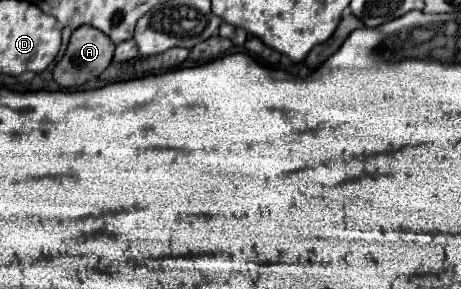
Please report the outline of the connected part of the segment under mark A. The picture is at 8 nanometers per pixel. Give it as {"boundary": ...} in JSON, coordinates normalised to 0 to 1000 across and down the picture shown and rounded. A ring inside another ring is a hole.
{"boundary":[[[206,93],[158,107],[137,204],[115,239],[115,273],[141,308],[176,301],[219,260],[245,197],[245,142]]]}

